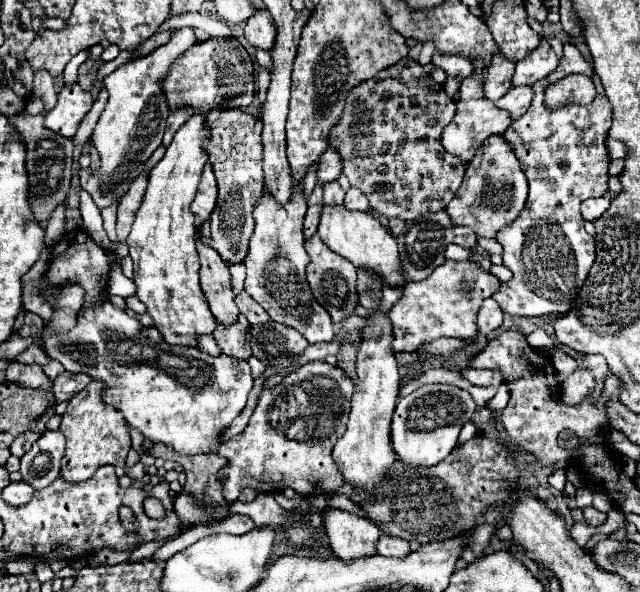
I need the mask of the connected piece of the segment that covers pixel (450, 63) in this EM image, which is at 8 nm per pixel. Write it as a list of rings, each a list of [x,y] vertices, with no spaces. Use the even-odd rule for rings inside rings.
[[[435,53],[433,55],[433,61],[431,61],[435,67],[441,67],[447,75],[447,79],[455,79],[459,77],[461,81],[467,79],[467,77],[473,77],[475,75],[475,67],[471,61],[459,57],[459,55],[445,55],[445,53]]]

